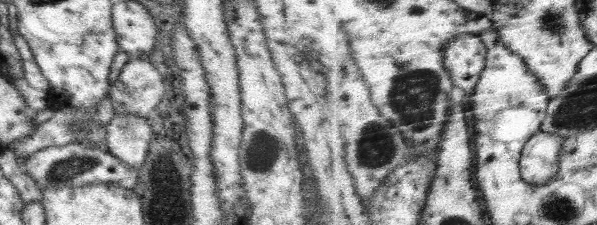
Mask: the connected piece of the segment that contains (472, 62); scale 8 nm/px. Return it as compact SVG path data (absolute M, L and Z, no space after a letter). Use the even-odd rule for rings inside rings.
M461 34L447 50L448 71L456 82L472 98L485 70L489 54L488 44L480 35Z

